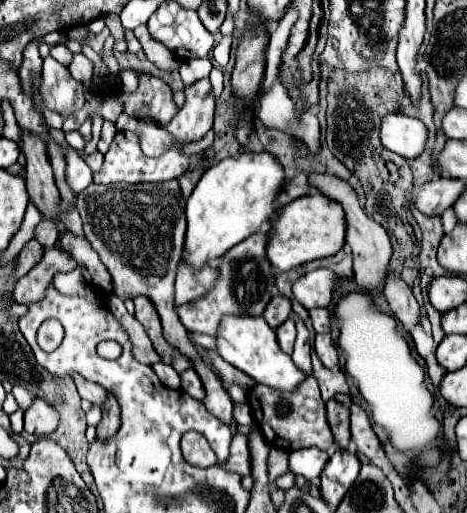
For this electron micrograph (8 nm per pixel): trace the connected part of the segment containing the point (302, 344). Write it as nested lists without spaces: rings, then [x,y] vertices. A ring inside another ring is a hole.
[[[292,314],[292,320],[296,322],[296,330],[298,330],[298,336],[296,336],[296,344],[294,344],[294,354],[292,354],[292,360],[298,368],[302,368],[302,372],[306,372],[310,376],[312,372],[312,364],[310,364],[310,344],[308,344],[308,328],[304,326],[304,322]]]

